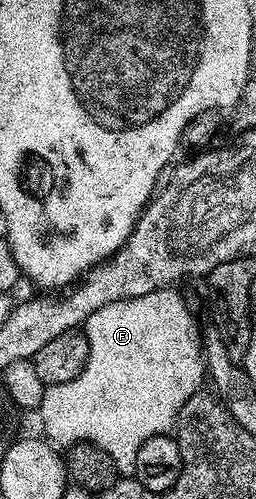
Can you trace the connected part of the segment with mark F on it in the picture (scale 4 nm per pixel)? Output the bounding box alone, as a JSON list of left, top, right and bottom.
[37,287,205,479]

